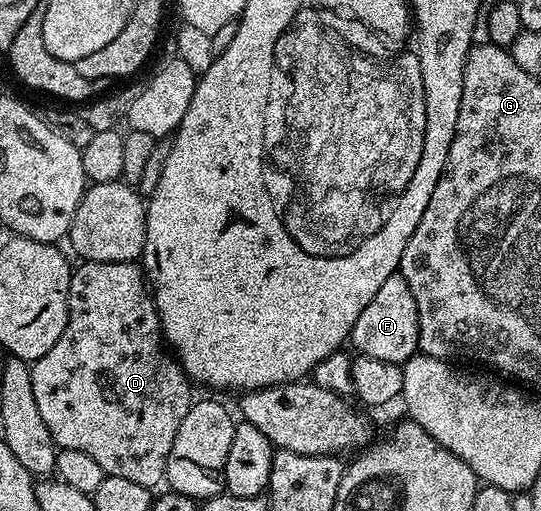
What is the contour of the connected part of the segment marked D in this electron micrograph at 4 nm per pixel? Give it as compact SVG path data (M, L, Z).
M83 261L81 264L73 267L70 276L70 295L68 296L68 320L64 332L60 336L60 340L56 340L56 344L52 344L52 348L44 356L40 356L40 360L36 360L30 367L32 372L32 392L36 395L36 405L40 407L40 416L44 420L44 424L48 428L48 432L52 436L55 446L63 450L75 450L76 452L84 452L87 456L92 456L92 460L96 460L96 464L100 464L100 468L104 468L104 472L112 476L124 476L124 480L133 480L136 484L144 484L145 486L157 487L157 482L161 483L166 476L166 461L168 460L168 452L172 452L172 440L176 440L176 432L180 432L180 424L184 420L184 416L192 405L192 397L190 398L190 389L192 383L186 376L185 370L182 369L177 357L164 345L162 337L162 325L158 319L158 310L154 307L154 295L148 285L148 279L138 262L88 262Z

